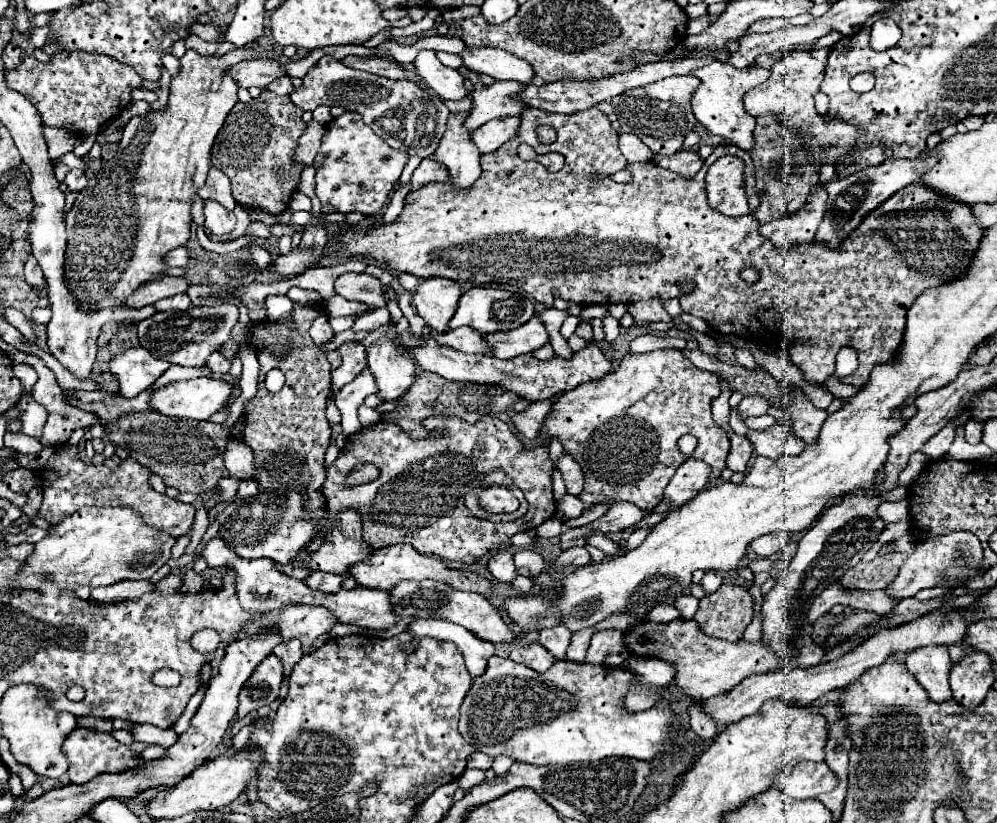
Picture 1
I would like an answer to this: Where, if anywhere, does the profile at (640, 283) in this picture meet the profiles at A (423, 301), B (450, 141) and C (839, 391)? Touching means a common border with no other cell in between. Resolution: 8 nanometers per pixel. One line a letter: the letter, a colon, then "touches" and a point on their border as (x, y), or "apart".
A: touches (442, 277)
B: touches (473, 182)
C: touches (848, 384)

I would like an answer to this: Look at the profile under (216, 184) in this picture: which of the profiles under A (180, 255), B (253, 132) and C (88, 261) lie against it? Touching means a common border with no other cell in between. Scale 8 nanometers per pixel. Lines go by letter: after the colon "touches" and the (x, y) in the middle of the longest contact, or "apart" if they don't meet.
A: apart
B: touches (229, 181)
C: touches (203, 182)

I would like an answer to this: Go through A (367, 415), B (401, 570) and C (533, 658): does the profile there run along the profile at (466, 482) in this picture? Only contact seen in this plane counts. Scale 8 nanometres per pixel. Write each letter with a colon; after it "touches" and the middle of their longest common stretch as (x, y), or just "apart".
A: touches (372, 423)
B: touches (411, 547)
C: apart

